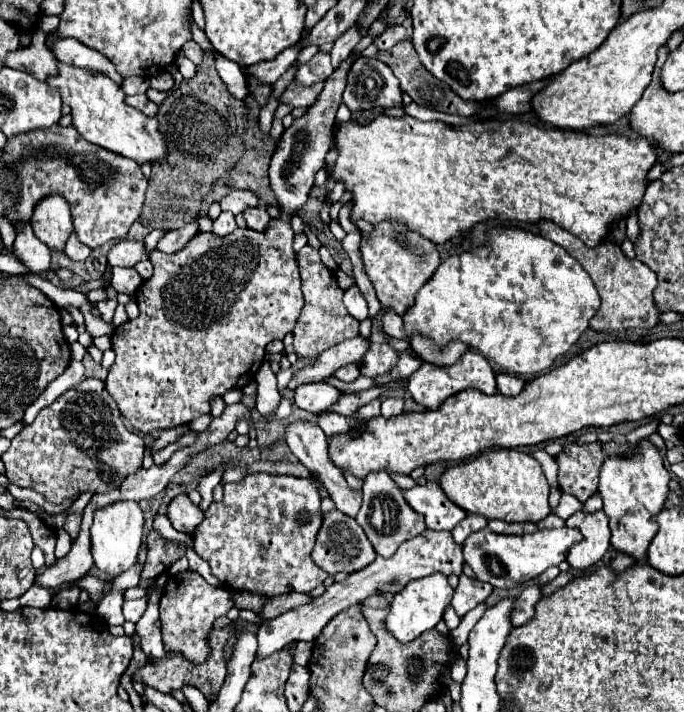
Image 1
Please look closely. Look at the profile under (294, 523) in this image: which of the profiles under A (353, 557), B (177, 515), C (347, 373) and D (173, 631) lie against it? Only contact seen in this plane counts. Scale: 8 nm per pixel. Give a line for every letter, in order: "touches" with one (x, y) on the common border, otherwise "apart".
A: touches (314, 546)
B: touches (199, 523)
C: apart
D: touches (225, 587)

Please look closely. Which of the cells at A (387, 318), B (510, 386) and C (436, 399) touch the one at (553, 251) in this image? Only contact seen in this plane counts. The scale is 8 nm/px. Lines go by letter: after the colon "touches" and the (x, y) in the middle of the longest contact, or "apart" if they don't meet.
A: touches (402, 328)
B: touches (512, 373)
C: touches (484, 357)

